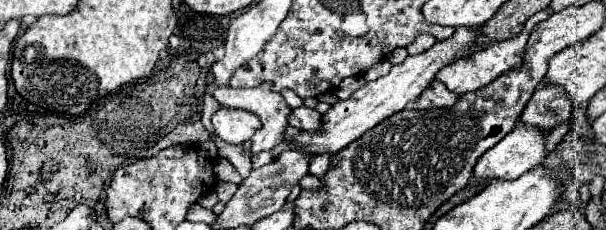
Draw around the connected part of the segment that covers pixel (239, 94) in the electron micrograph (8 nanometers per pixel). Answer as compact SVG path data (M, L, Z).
M261 84L247 90L235 90L229 86L215 88L213 96L221 106L249 110L259 116L261 128L251 138L251 148L249 148L251 156L263 150L271 150L277 142L283 140L283 132L287 128L287 116L291 108L287 106L287 102L279 92L271 90L269 84Z

